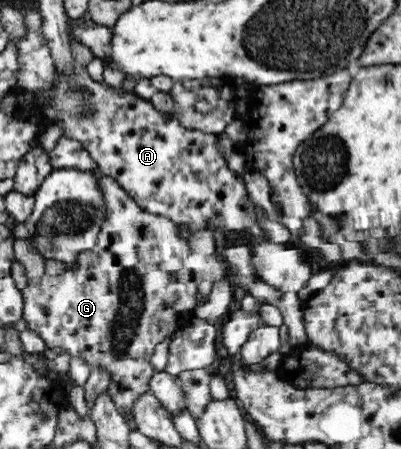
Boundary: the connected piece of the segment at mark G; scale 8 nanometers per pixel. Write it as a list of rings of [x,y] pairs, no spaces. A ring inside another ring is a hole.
[[[61,137],[54,150],[50,152],[49,156],[54,170],[75,169],[79,172],[91,173],[91,175],[96,178],[98,189],[100,190],[104,204],[104,221],[102,227],[99,229],[96,243],[90,248],[91,252],[96,254],[96,259],[93,255],[90,256],[84,253],[76,254],[69,258],[69,266],[75,270],[75,274],[77,274],[79,282],[57,282],[57,280],[53,280],[53,276],[43,273],[41,276],[31,278],[31,280],[29,280],[29,284],[27,283],[27,286],[21,289],[21,294],[23,297],[22,319],[26,328],[29,328],[29,330],[33,330],[33,332],[39,334],[39,336],[43,339],[46,348],[61,348],[69,356],[77,356],[81,358],[81,360],[83,360],[83,362],[85,362],[85,364],[87,364],[90,369],[95,368],[96,366],[96,368],[102,368],[105,372],[107,372],[107,374],[110,376],[110,381],[106,388],[106,394],[108,394],[111,402],[115,405],[116,411],[121,416],[126,418],[126,420],[131,420],[131,418],[134,418],[133,408],[135,408],[135,402],[137,402],[137,400],[139,400],[139,398],[141,398],[145,392],[150,390],[149,382],[151,378],[153,378],[155,370],[149,360],[151,360],[151,356],[153,352],[155,352],[157,344],[161,344],[161,342],[171,339],[175,332],[185,326],[186,317],[193,317],[192,312],[198,304],[195,296],[199,294],[199,284],[201,284],[201,282],[205,282],[205,280],[207,280],[207,282],[219,282],[219,280],[227,280],[232,289],[239,288],[239,290],[243,290],[243,292],[249,294],[249,296],[252,296],[257,301],[275,306],[282,314],[282,323],[288,328],[288,341],[290,344],[295,346],[309,341],[303,320],[304,302],[301,302],[299,299],[297,299],[297,292],[283,292],[273,288],[271,285],[265,284],[263,281],[260,281],[253,275],[237,274],[233,272],[228,262],[217,260],[215,254],[193,254],[193,251],[191,251],[191,242],[195,239],[181,237],[178,233],[178,225],[176,225],[172,220],[169,220],[167,217],[144,212],[142,208],[139,208],[139,205],[135,202],[135,200],[133,200],[131,196],[129,196],[127,192],[121,188],[121,185],[119,185],[119,183],[117,183],[113,177],[102,173],[102,170],[99,169],[99,166],[95,163],[95,160],[91,159],[91,155],[82,147],[80,142],[75,142],[75,140],[69,140],[68,138]]]

